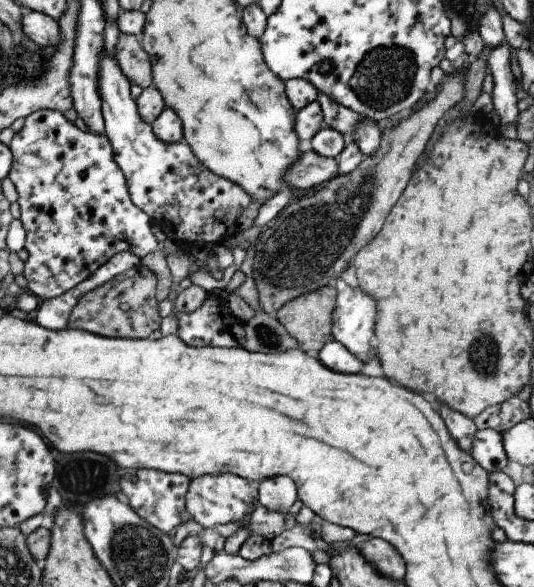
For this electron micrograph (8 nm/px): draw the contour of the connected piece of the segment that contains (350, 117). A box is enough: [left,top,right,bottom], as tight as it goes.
[316,92,362,140]

